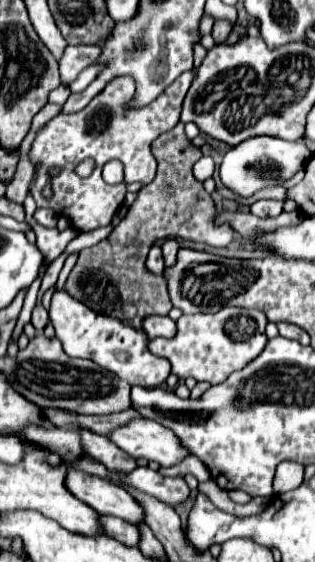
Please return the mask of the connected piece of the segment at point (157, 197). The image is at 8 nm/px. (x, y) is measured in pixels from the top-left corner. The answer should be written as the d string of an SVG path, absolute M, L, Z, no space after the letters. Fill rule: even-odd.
M183 123L171 129L167 133L167 139L165 133L159 135L153 141L151 151L157 159L155 179L137 193L135 203L129 207L121 223L113 227L107 239L79 253L79 261L71 269L65 283L65 289L67 293L71 293L71 297L79 299L95 313L129 323L133 329L141 329L145 317L167 315L173 307L165 277L147 273L145 269L145 257L151 245L165 237L181 237L203 241L215 247L227 247L235 235L229 225L217 227L213 223L217 217L213 199L191 173L195 161L201 159L201 149L191 145L191 141L185 137Z

